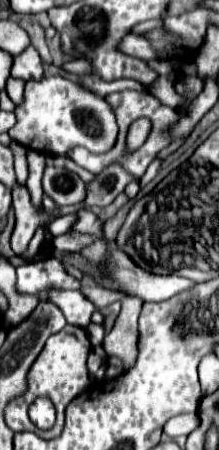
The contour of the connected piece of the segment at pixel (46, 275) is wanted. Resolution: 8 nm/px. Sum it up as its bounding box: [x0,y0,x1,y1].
[17,259,81,301]

